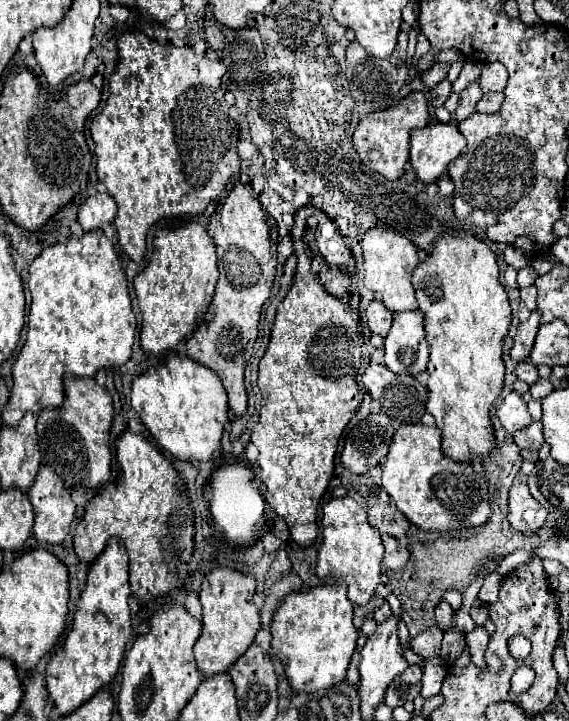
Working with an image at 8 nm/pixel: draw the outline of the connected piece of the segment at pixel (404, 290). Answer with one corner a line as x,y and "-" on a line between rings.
370,228
368,234
364,236
362,242
362,250
364,250
364,284
368,290
372,290
382,302
384,306
398,314
404,310
414,310
416,308
416,298
414,298
414,288
412,288
412,272
414,266
418,266
420,256
418,256
418,248
414,242
406,240
406,236
398,236
398,232
386,230
382,228

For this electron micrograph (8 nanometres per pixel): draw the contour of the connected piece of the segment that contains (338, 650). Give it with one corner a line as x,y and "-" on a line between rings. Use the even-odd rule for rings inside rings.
346,584
318,586
308,592
294,592
278,606
270,632
272,654
284,662
294,692
312,694
332,688
346,678
352,654
356,652
358,630
352,624
354,604
346,596

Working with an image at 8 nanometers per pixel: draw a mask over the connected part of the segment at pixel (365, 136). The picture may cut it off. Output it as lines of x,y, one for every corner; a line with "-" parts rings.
412,92
396,106
372,112
360,120
354,132
354,148
358,150
362,162
370,166
374,172
382,174
386,180
398,180
404,174
404,166
410,160
410,132
416,128
424,128
428,124
428,104
422,92

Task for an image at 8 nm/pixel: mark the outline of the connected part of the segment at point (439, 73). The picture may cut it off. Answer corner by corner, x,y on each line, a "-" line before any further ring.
434,64
434,66
430,66
430,68
422,74
422,84
424,84
424,88
430,90
430,88
434,88
436,84
440,84
440,82
446,78
448,68
450,68
448,64

